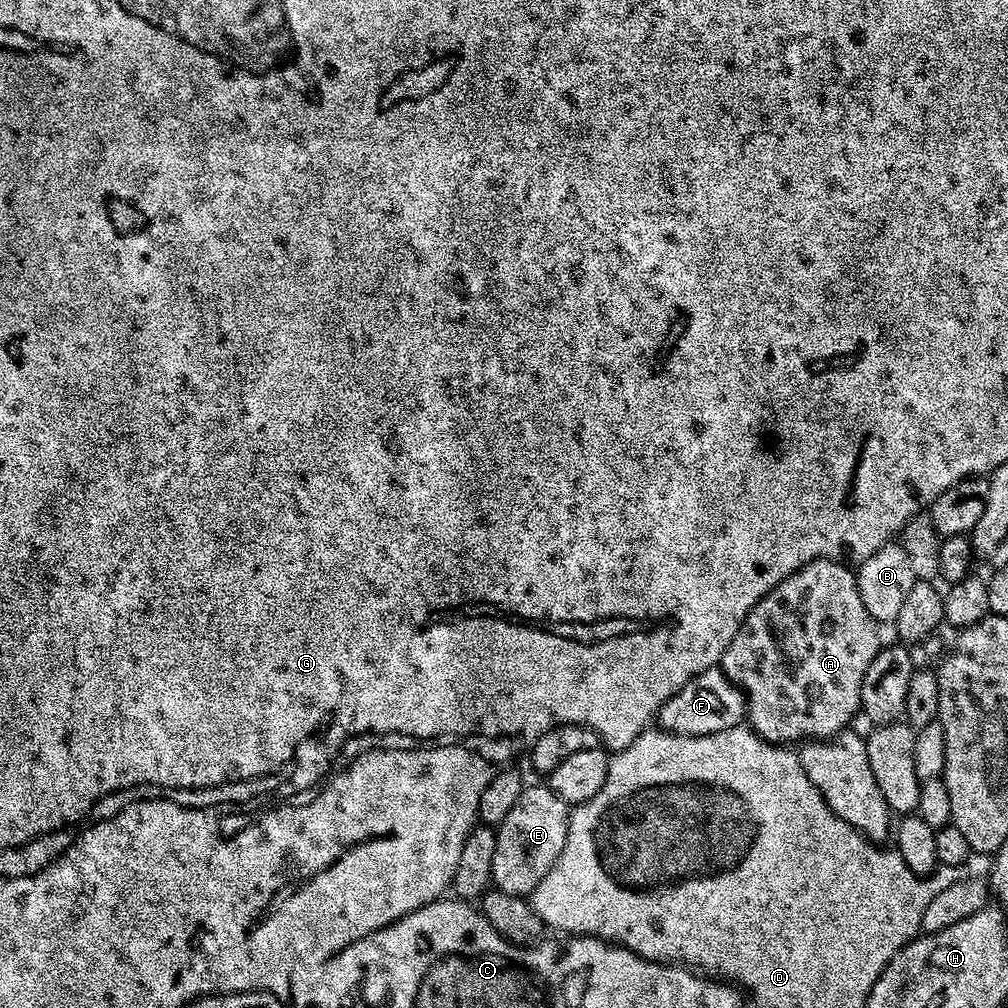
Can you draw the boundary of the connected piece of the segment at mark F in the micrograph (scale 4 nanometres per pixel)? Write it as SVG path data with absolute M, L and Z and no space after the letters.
M717 666L686 682L678 694L671 696L661 706L654 720L663 731L674 736L709 736L741 727L745 723L747 710L748 701L744 698L744 691L725 674L723 668Z

